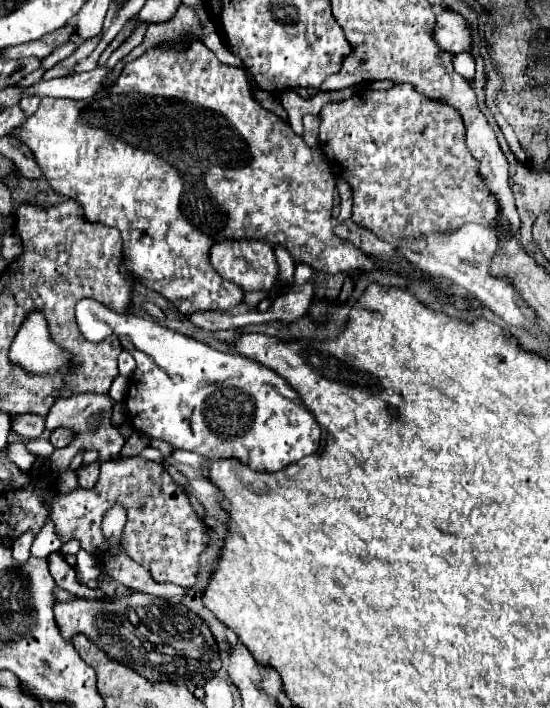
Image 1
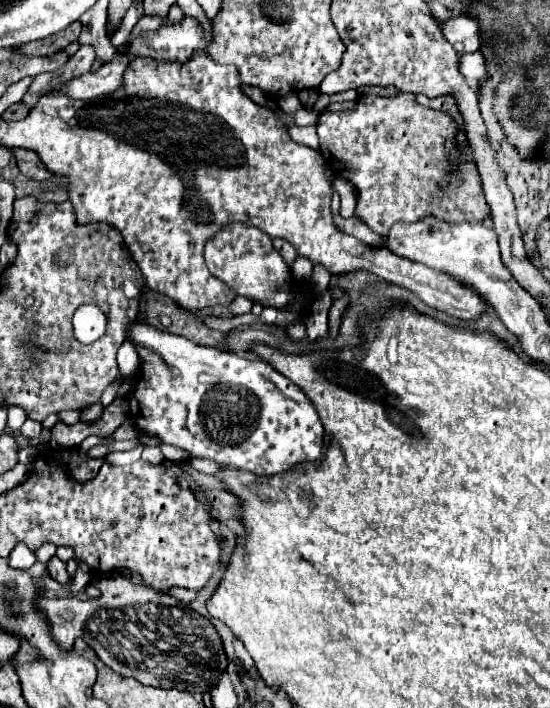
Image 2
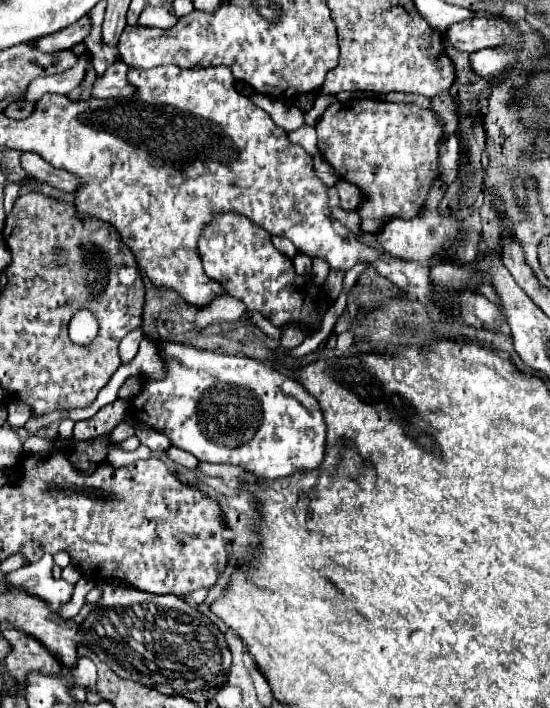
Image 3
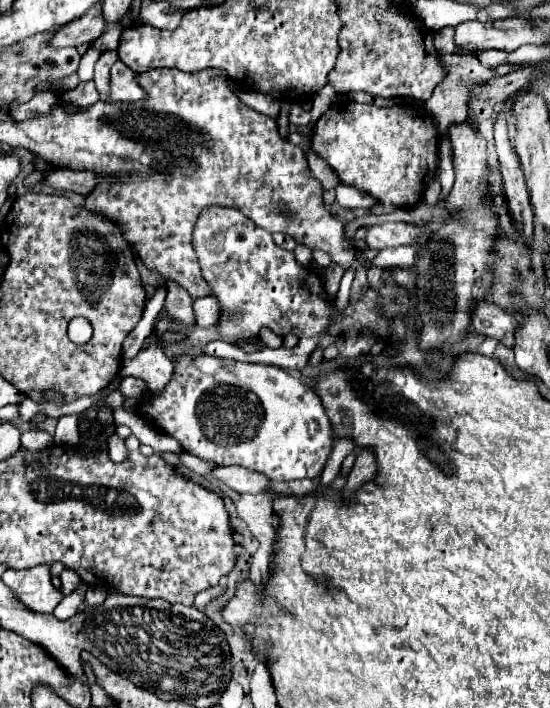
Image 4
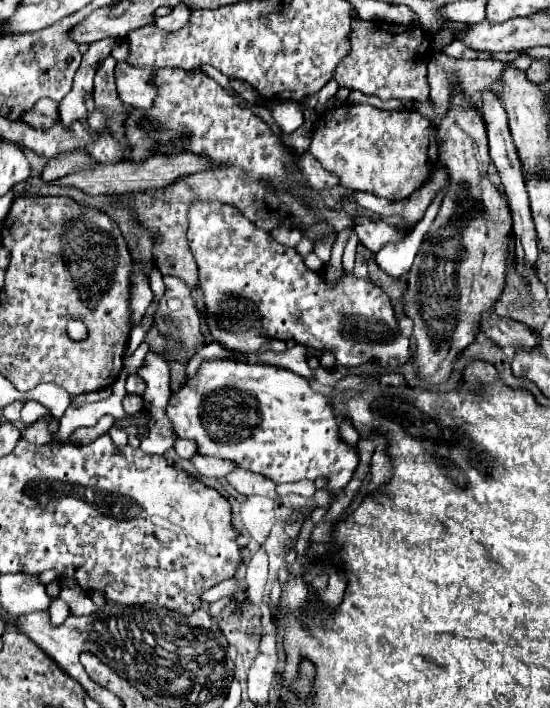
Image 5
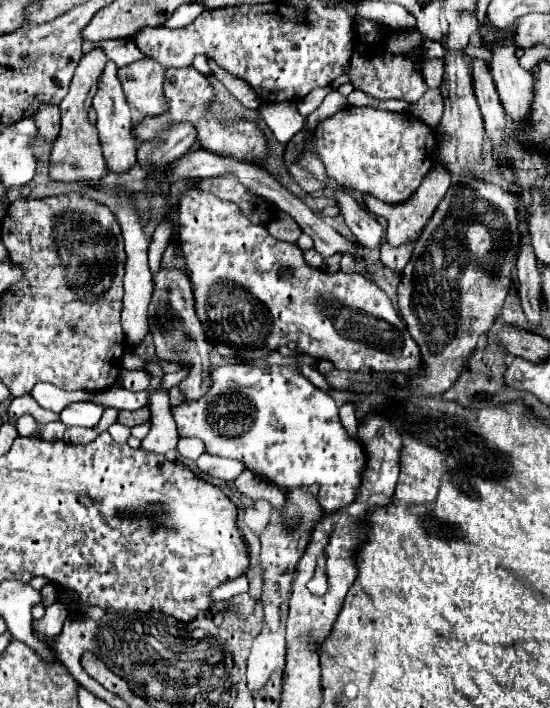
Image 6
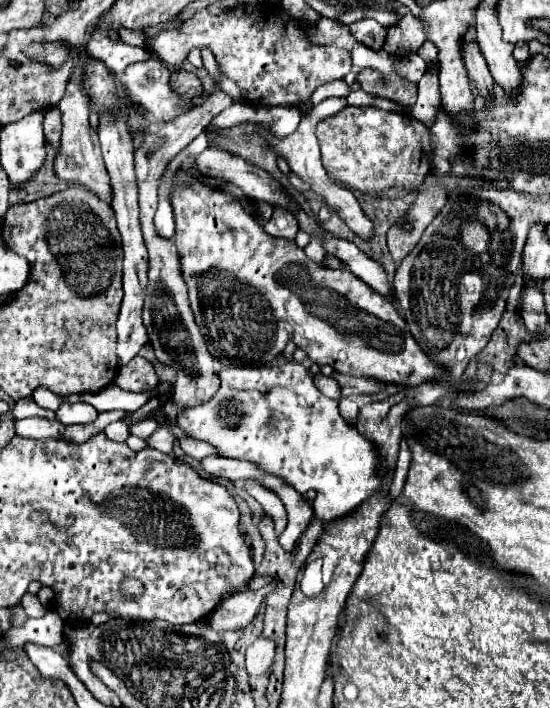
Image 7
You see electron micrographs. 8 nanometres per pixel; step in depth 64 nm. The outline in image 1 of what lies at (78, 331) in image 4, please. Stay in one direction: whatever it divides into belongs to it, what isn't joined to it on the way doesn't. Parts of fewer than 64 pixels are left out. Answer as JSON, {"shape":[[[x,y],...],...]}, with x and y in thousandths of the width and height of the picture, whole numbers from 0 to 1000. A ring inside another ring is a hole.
{"shape":[[[164,421],[138,429],[138,455],[153,480],[178,483],[211,472],[222,489],[247,506],[251,520],[236,534],[229,573],[233,590],[251,610],[364,644],[429,647],[465,667],[505,667],[553,644],[575,641],[582,633],[582,602],[571,585],[553,576],[556,571],[542,562],[542,554],[484,517],[473,517],[447,503],[400,497],[353,477],[305,466],[284,452],[265,452],[244,444],[211,444]]]}

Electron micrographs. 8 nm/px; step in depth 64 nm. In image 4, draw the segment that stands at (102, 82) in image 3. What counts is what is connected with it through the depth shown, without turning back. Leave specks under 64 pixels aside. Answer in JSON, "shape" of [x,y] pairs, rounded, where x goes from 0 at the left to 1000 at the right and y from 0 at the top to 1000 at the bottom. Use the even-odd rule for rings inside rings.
{"shape":[[[211,88],[204,93],[204,141],[211,144],[251,144],[262,141],[265,133],[251,119],[251,102],[236,99],[225,88]]]}

